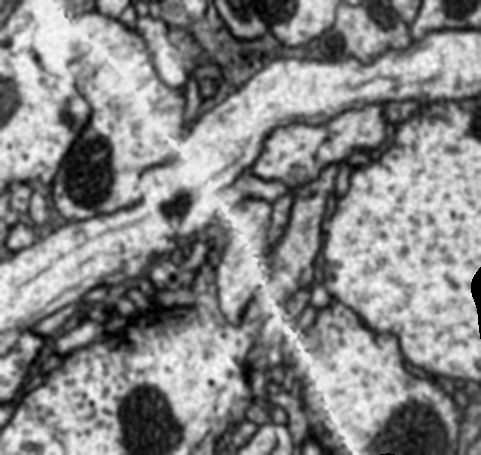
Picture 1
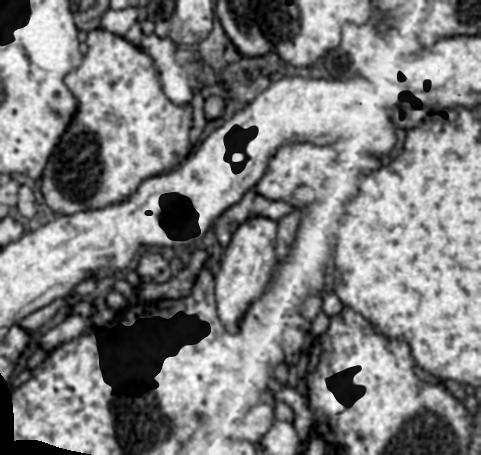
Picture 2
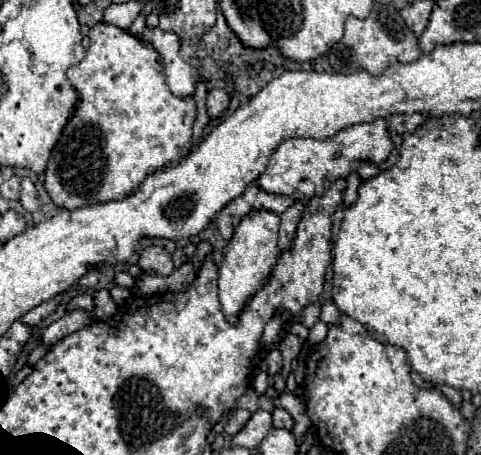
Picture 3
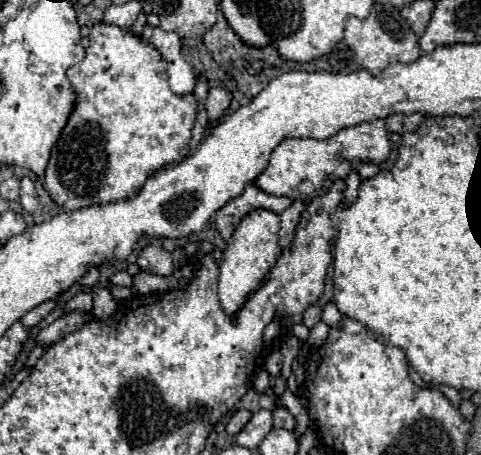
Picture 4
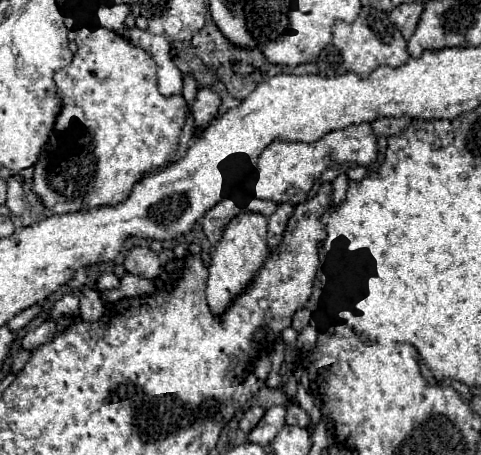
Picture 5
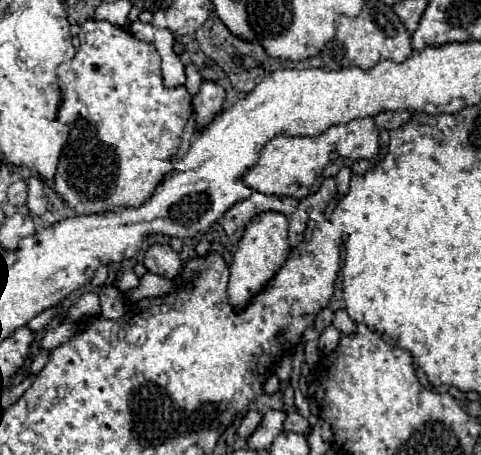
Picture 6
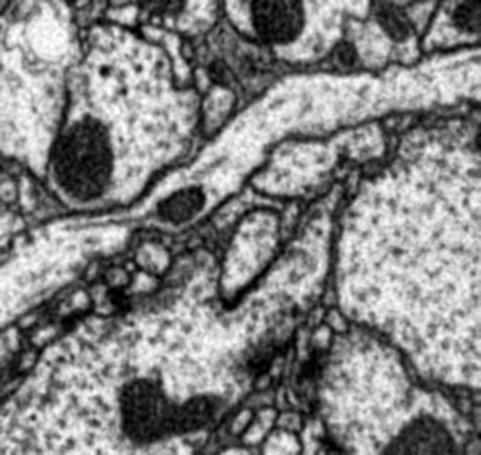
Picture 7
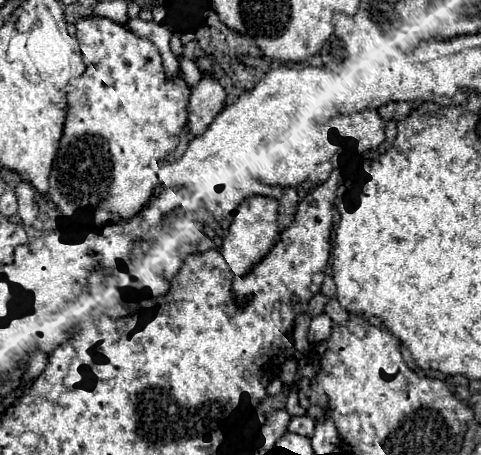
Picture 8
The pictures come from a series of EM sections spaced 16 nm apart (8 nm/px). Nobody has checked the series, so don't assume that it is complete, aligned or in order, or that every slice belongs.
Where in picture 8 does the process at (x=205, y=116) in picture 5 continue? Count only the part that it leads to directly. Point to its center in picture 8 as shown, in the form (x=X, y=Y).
(x=207, y=100)

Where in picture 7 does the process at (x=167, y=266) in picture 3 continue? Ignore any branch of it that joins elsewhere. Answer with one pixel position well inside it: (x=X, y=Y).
(x=151, y=256)

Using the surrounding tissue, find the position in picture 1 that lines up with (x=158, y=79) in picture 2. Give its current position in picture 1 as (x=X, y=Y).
(x=152, y=61)

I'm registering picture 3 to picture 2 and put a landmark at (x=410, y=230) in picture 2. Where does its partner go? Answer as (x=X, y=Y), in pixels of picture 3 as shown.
(x=407, y=236)

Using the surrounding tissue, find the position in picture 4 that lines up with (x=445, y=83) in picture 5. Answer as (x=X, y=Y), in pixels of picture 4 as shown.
(x=457, y=80)

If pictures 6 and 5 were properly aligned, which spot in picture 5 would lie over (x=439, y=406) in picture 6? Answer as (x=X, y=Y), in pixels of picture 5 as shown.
(x=442, y=400)

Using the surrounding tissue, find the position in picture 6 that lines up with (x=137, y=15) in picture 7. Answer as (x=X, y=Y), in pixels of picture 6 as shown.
(x=128, y=12)

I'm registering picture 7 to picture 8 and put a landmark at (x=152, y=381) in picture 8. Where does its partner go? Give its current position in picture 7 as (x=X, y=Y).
(x=141, y=376)

